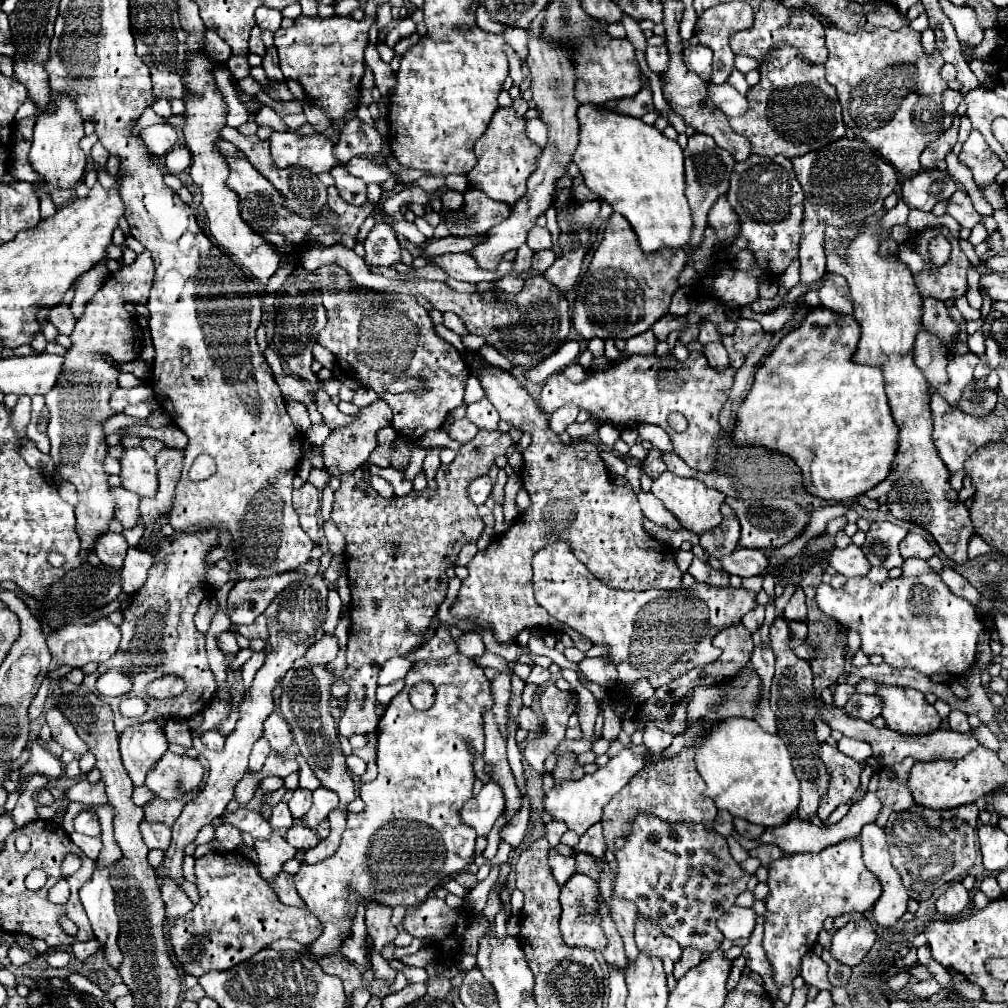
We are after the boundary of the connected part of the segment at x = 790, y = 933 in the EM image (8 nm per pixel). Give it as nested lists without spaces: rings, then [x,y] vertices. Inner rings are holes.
[[[845,839],[815,855],[785,855],[769,865],[763,949],[771,963],[777,987],[791,985],[801,973],[801,959],[817,943],[817,935],[827,917],[865,913],[879,899],[879,881],[867,871],[861,855],[859,839]]]

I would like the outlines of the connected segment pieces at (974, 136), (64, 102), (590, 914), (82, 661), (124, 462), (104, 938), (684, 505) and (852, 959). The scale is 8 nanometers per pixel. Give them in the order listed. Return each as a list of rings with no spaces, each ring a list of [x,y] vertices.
[[[971,131],[969,139],[963,143],[959,159],[973,171],[977,185],[993,183],[997,173],[1003,169],[1003,161],[987,147],[987,141],[979,131]]]
[[[51,95],[51,103],[57,105],[53,113],[45,113],[37,117],[33,147],[29,151],[29,163],[33,171],[41,175],[43,193],[51,195],[55,189],[71,189],[75,187],[85,171],[85,153],[79,147],[83,139],[83,119],[75,109],[75,101],[69,95]]]
[[[575,873],[565,883],[565,887],[561,889],[561,907],[563,907],[561,933],[563,933],[563,939],[565,939],[567,945],[571,945],[571,947],[589,947],[589,949],[597,949],[597,951],[605,949],[607,939],[603,935],[601,921],[599,921],[599,905],[595,901],[597,891],[599,891],[597,883],[591,877],[579,875],[579,873]]]
[[[99,619],[93,625],[65,625],[53,631],[47,647],[55,665],[83,667],[89,661],[107,661],[117,651],[119,639],[119,627],[109,619]]]
[[[141,447],[125,449],[121,459],[121,487],[137,493],[139,497],[151,497],[157,493],[157,467],[155,459]]]
[[[113,865],[107,869],[95,869],[93,879],[79,891],[85,913],[95,931],[95,939],[101,943],[105,961],[109,967],[119,969],[123,961],[123,953],[119,951],[119,919],[115,913],[115,891],[109,883],[109,873]]]
[[[665,471],[653,481],[651,491],[665,507],[669,507],[669,511],[679,519],[681,527],[695,535],[711,531],[713,527],[717,527],[721,523],[719,507],[725,501],[725,493],[721,493],[717,489],[709,489],[707,485],[703,485],[697,479],[683,479],[683,477],[677,477],[677,475]]]
[[[861,917],[859,921],[849,921],[843,929],[833,933],[831,939],[831,957],[843,965],[855,967],[869,953],[877,939],[877,933],[869,919]]]

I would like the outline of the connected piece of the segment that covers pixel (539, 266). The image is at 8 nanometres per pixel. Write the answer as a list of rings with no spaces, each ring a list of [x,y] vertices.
[[[551,249],[547,251],[539,251],[533,255],[533,263],[531,263],[531,271],[535,271],[535,275],[543,275],[547,271],[547,267],[551,267],[551,263],[555,261],[555,253]]]

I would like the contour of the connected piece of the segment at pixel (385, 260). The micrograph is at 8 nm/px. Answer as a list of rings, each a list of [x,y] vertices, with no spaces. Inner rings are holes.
[[[377,223],[365,241],[365,263],[393,267],[401,263],[401,249],[395,231],[387,223]]]

